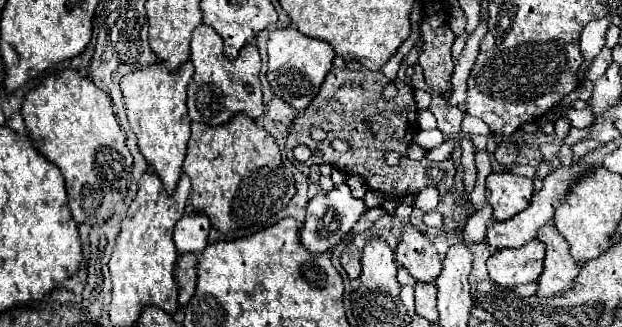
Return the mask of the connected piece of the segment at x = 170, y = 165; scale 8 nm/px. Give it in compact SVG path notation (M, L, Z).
M154 63L146 69L128 73L122 79L122 95L126 103L126 115L132 131L138 137L138 149L144 155L148 167L160 177L166 191L176 191L176 183L182 175L182 163L186 145L190 139L190 119L186 113L186 87L194 75L192 63L184 63L176 73L170 73L162 63Z

